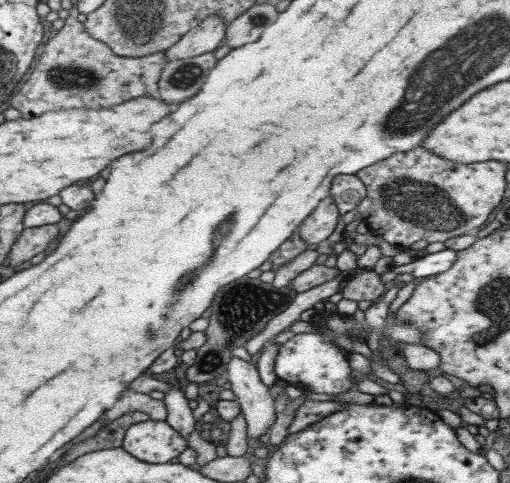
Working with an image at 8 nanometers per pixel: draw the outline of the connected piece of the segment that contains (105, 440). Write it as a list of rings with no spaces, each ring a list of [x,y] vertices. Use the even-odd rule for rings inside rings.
[[[135,410],[110,421],[110,424],[104,424],[101,427],[102,430],[98,430],[94,434],[94,438],[88,438],[88,440],[80,442],[78,446],[70,448],[68,454],[64,454],[60,466],[66,464],[66,462],[72,462],[74,458],[78,458],[78,456],[82,456],[86,452],[92,452],[92,450],[104,450],[104,448],[116,448],[116,446],[121,447],[123,445],[123,436],[128,431],[128,427],[137,422],[146,422],[148,419],[150,419],[148,414]]]

